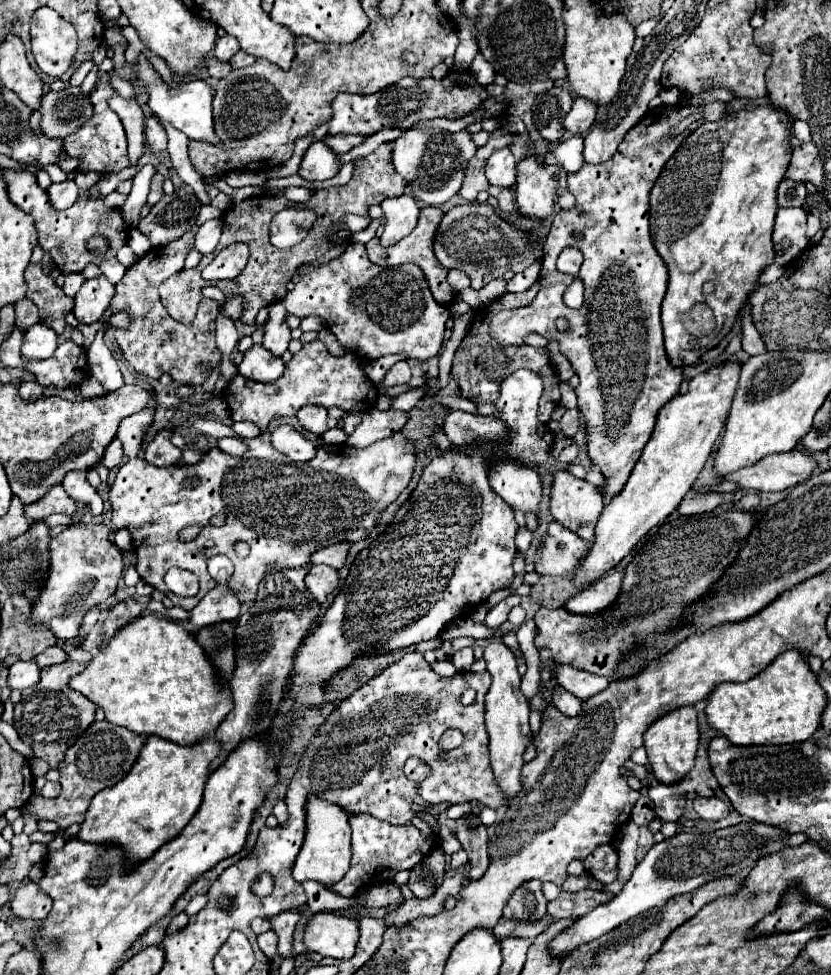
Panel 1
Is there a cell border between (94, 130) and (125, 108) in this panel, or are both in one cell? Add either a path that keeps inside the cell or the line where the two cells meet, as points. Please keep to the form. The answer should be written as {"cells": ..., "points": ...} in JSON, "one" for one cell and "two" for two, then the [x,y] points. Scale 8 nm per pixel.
{"cells":"two","points":[[114,92],[114,96],[108,100],[108,104],[123,122],[124,132],[128,141],[129,165]]}

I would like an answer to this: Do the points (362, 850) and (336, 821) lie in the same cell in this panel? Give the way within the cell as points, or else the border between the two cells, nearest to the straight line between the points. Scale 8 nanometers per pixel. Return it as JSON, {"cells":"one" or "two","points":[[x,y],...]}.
{"cells":"two","points":[[325,886],[328,884],[338,883],[350,869],[350,860],[352,857],[352,829],[348,822],[349,814]]}

